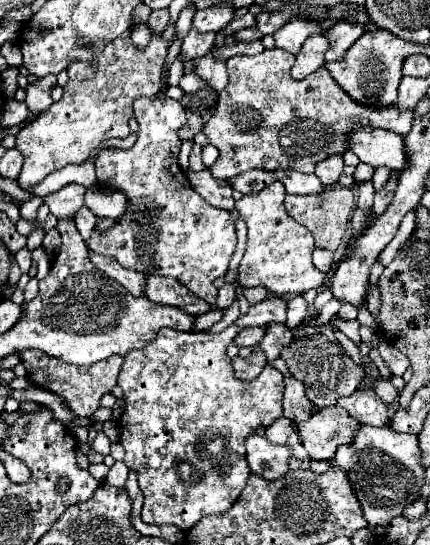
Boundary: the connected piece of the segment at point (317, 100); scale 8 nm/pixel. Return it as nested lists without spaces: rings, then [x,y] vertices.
[[[280,48],[264,50],[256,56],[232,56],[226,60],[230,76],[228,86],[218,94],[216,114],[212,114],[202,130],[208,142],[220,150],[218,162],[208,168],[214,178],[232,180],[252,168],[268,172],[290,168],[312,174],[318,162],[348,150],[348,134],[352,132],[352,126],[408,134],[412,126],[412,110],[400,110],[396,104],[384,108],[364,106],[348,98],[324,66],[304,80],[292,80],[292,64],[294,54]]]

